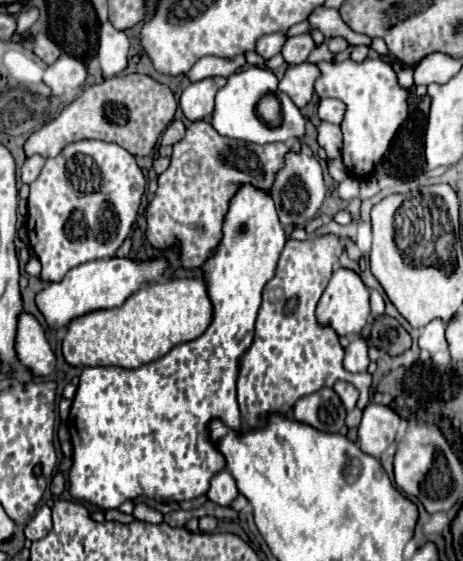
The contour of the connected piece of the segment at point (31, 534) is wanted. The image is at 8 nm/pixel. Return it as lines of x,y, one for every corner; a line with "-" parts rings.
40,506
40,508
36,510
36,516
32,516
32,520
26,524
24,536
26,536
28,540
40,540
40,538
44,538
50,530
52,530
50,508
48,508
48,506

